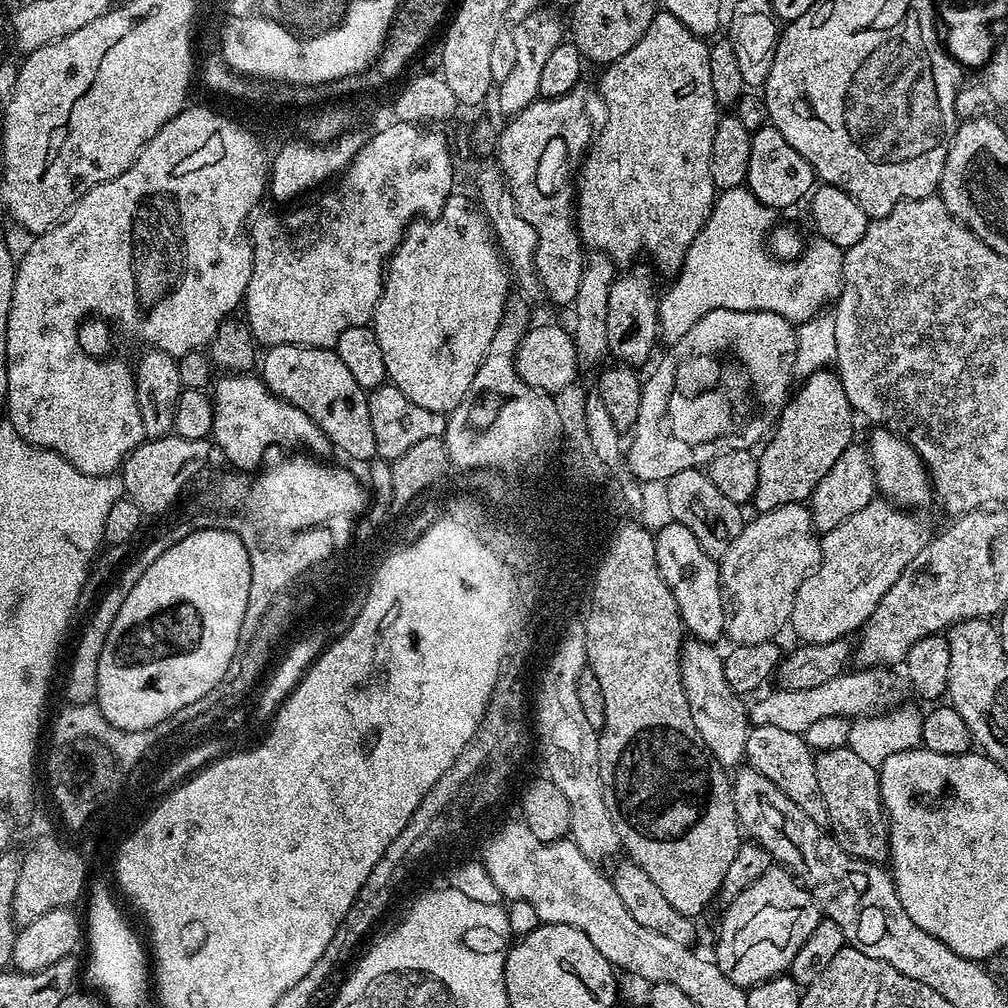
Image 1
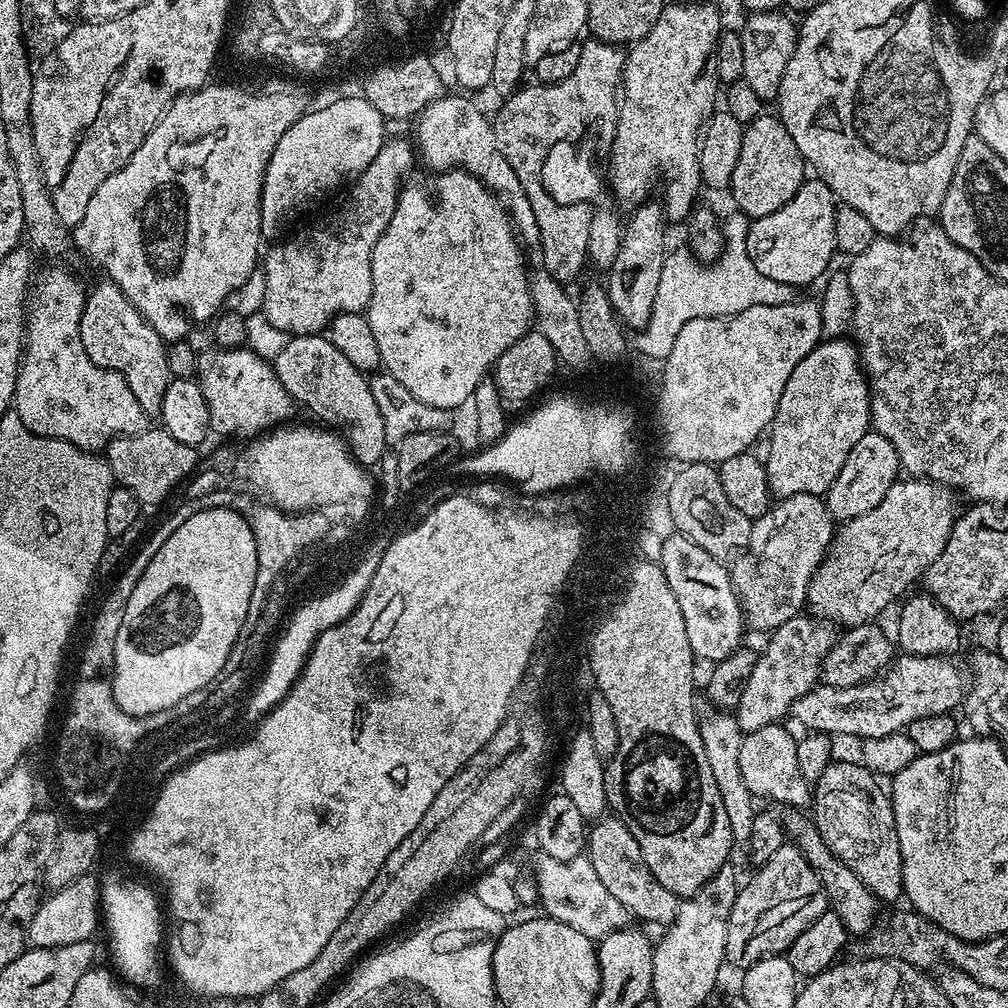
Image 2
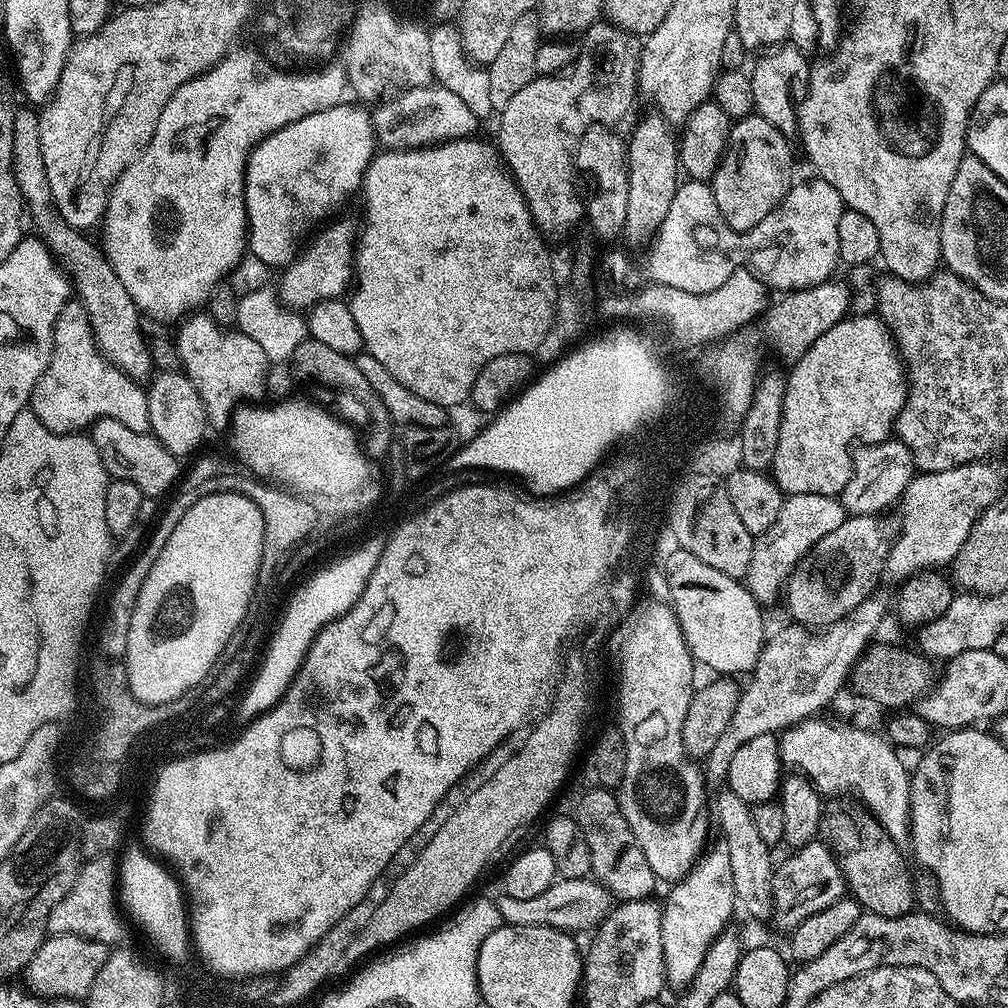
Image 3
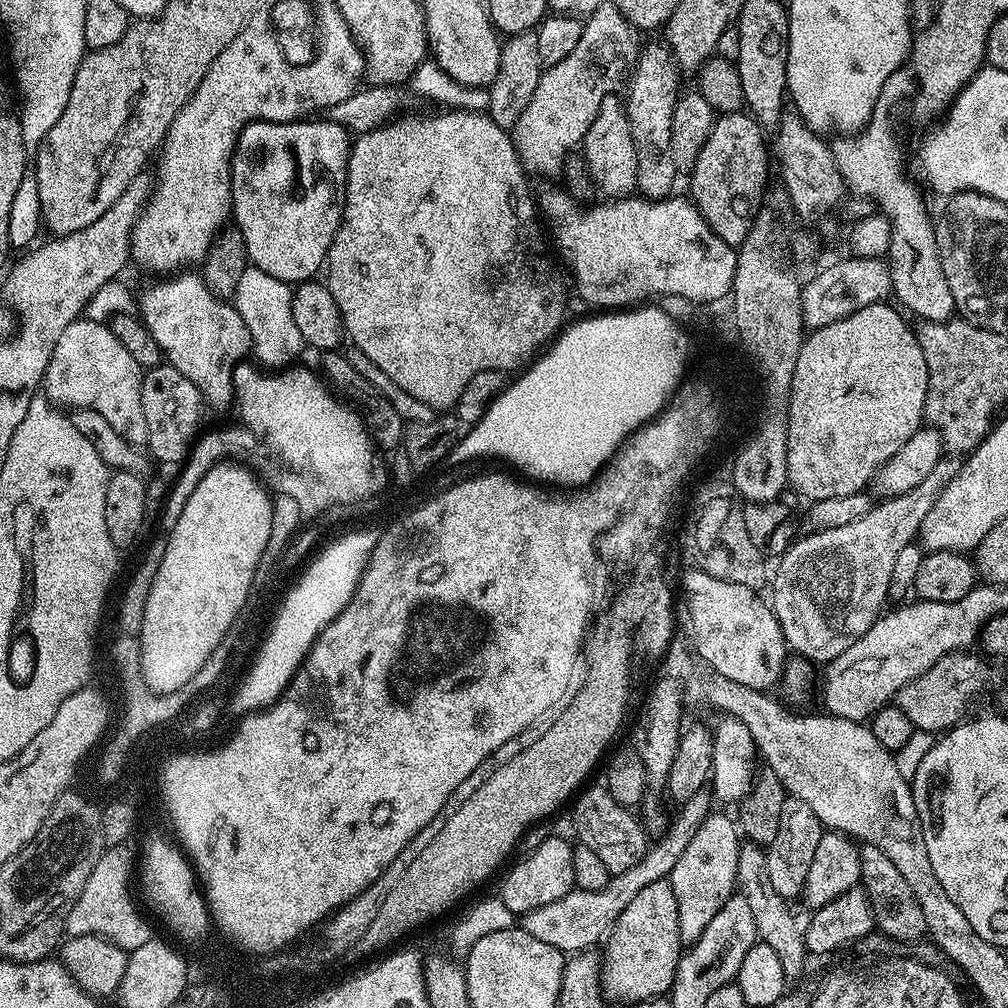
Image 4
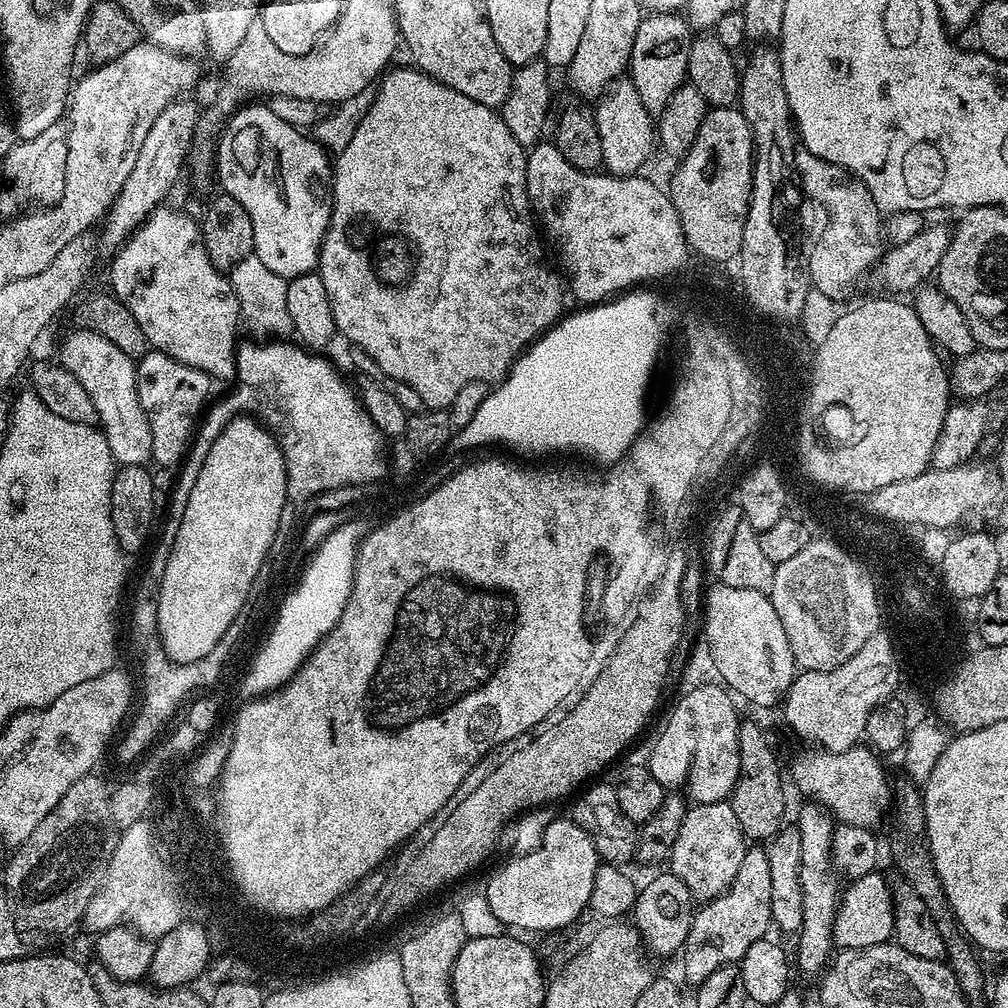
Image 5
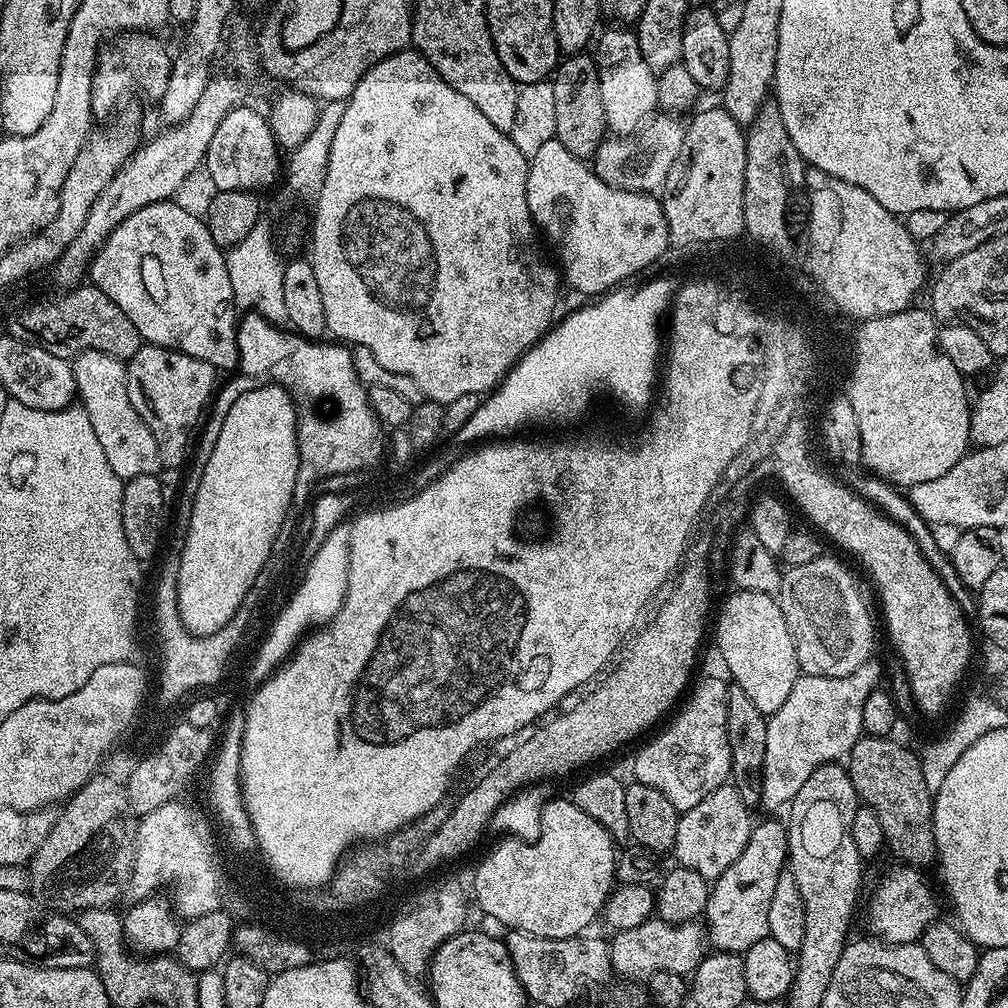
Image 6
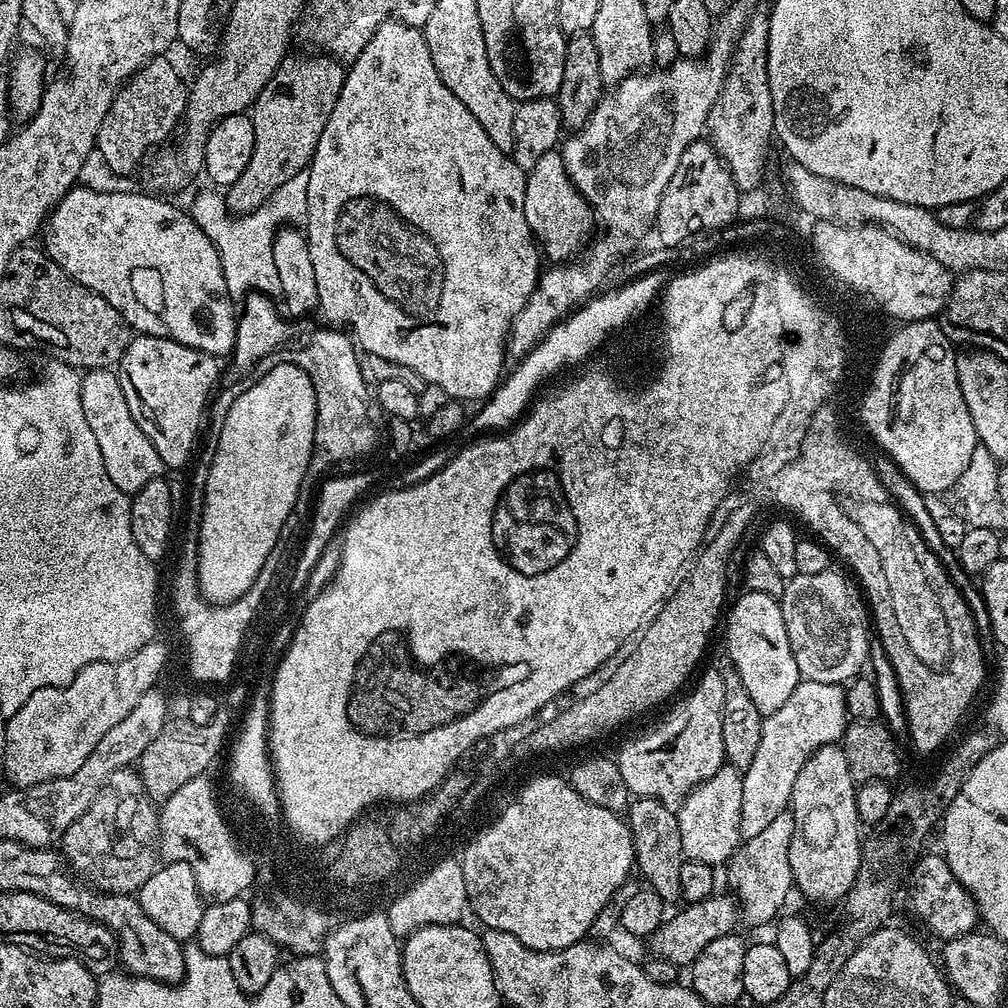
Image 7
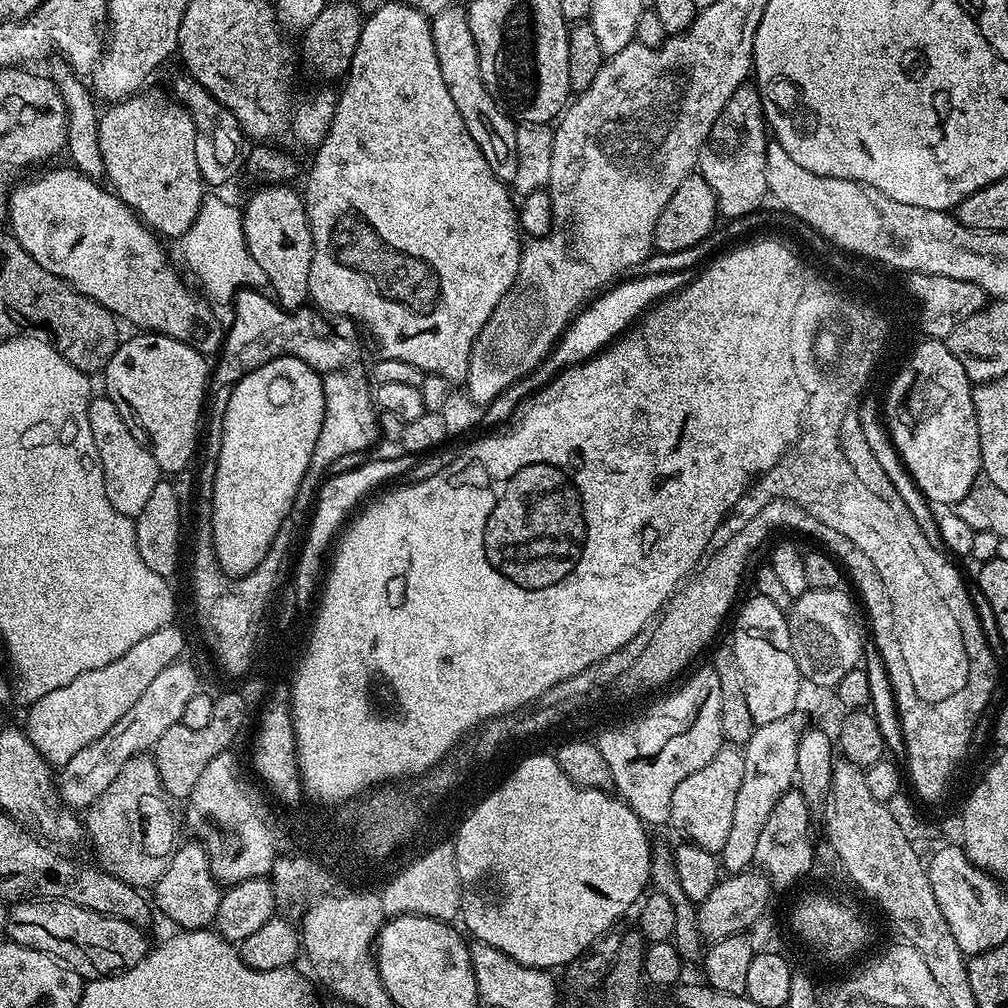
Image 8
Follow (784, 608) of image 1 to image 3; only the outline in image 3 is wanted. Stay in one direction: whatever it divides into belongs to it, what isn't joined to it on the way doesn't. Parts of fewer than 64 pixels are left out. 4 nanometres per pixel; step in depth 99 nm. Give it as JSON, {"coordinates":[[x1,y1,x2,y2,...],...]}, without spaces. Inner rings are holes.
{"coordinates":[[794,494,785,499,782,510,764,535,755,541,753,557,750,558,746,587,756,603,761,606,781,599,788,576,800,561,830,530,838,530,846,519,843,504,835,496,826,494]]}

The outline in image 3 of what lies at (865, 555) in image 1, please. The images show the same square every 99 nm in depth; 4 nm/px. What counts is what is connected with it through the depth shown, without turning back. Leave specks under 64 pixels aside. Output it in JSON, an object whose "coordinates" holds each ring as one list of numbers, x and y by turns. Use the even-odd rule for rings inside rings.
{"coordinates":[[973,460,971,464,950,470,920,472,913,476,902,497,904,524,902,520,898,535,888,551,887,575,892,575,896,582,903,582,926,568,939,569,951,565,976,519,1005,491,1003,470,988,463,992,462]]}

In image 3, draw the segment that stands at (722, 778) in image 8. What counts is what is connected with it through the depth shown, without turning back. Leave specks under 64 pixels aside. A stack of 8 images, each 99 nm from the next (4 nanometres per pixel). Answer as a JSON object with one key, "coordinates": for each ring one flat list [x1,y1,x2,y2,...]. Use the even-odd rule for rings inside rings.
{"coordinates":[[722,842,705,847,694,865,681,880,675,881,668,892,668,901,663,901,662,914,662,954,664,955,664,978,676,990,687,988,688,983,698,974,698,966,702,966,702,958,706,958,706,950,712,941,729,927,728,919,733,919,734,906,734,873,730,871,730,854]]}

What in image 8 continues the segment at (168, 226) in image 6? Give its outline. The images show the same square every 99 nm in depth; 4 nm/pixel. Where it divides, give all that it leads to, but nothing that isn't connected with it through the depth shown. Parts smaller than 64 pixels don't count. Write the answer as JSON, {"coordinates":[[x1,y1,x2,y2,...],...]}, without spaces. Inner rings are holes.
{"coordinates":[[67,167,46,173,38,182,26,185,22,194,13,199,10,221,12,220,12,232,16,235,13,236,15,243,21,244,43,268,50,270,50,274,62,277,82,294,94,298,121,321,129,320,130,323,137,324,137,329,140,330,173,336,175,340,186,342,205,354,211,354,212,351,215,353,226,335,216,317,217,309,211,303,208,305,200,296,192,297,191,290,168,265,168,256,160,245,161,237,115,191,77,171,75,167]]}

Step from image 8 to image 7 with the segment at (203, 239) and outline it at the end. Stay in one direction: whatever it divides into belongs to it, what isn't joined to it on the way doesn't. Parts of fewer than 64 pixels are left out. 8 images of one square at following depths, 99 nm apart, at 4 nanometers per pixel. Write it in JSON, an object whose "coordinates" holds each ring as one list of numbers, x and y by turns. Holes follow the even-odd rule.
{"coordinates":[[307,171,294,174,290,182,282,182,274,194,258,210,236,214,228,211,223,195,216,192,200,192,192,200,190,215,201,230,214,242,218,258,222,262,222,274,226,278,228,296,234,302,243,301,249,292,260,292,269,298,279,297,282,281,274,267,274,238,285,226,300,226,308,219,306,202]]}

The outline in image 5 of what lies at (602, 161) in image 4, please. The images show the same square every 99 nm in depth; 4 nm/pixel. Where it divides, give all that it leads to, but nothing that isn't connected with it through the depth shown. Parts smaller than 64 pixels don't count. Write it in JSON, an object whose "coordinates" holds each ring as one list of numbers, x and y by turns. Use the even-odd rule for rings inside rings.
{"coordinates":[[621,78,612,81,607,88,604,89,599,97,598,105,594,108,598,136,601,138,603,167,607,169,611,175,617,177,635,176,641,170,640,167,647,162,652,156,652,144,654,148,654,116,653,113,646,110,646,106,642,106,642,98,638,98,638,90,632,85,631,79]]}

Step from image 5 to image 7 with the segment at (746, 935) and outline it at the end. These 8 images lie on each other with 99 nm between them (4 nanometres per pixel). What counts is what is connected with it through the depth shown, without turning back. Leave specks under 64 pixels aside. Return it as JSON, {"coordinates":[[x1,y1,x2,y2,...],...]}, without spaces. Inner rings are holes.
{"coordinates":[[791,811,778,814,770,826,766,826,759,834,754,834,754,838,744,840,730,861,732,876,736,879,735,899,738,901,739,911,752,924,771,925,777,919,780,907,784,904,784,899,788,896,788,891,793,891,792,871,790,870,790,842,794,834,794,818]]}

